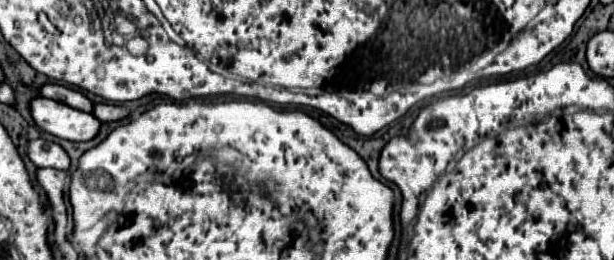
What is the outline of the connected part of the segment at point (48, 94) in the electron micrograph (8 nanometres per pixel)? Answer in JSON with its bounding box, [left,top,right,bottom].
[38,83,92,113]

